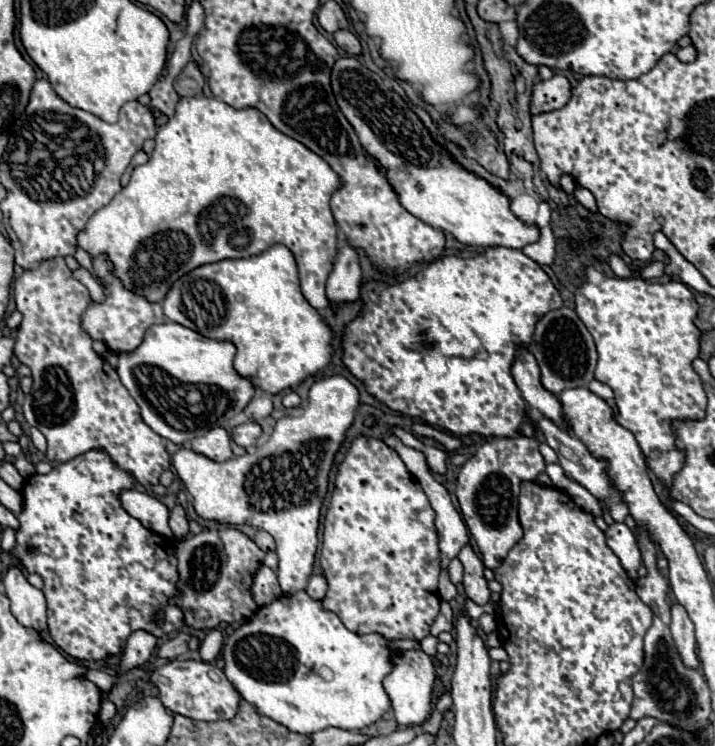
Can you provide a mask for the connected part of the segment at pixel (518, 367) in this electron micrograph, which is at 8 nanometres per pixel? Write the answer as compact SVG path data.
M518 346L518 350L516 350L516 360L512 364L512 376L514 376L516 386L522 392L524 400L534 410L538 410L542 416L550 418L558 426L566 428L566 422L562 418L562 406L560 406L558 398L552 392L544 390L544 386L540 384L538 364L526 346Z

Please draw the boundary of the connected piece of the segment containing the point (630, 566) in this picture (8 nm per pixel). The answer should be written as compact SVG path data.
M610 524L606 530L606 544L620 558L620 564L632 580L638 580L638 568L642 564L642 554L632 530L626 524Z

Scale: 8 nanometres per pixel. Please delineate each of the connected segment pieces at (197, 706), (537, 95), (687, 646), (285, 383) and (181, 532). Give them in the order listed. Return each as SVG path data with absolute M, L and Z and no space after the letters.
M172 660L154 670L150 674L150 682L158 688L158 698L168 710L188 716L192 720L230 720L238 710L240 694L226 680L224 672L216 664L196 660Z
M554 74L550 80L540 80L538 84L534 84L530 112L532 114L552 112L566 106L568 100L570 100L570 82L566 80L566 76Z
M674 602L672 604L672 638L676 642L676 648L684 660L686 666L690 668L698 668L698 658L696 658L696 638L694 638L694 624L692 620L686 616L686 610L682 608L682 604Z
M274 244L266 252L252 258L222 260L188 272L170 288L168 296L162 302L162 308L164 316L176 324L182 324L218 342L232 342L238 350L234 358L236 372L242 378L248 378L254 384L254 388L268 394L280 394L282 390L300 384L306 376L322 370L332 356L332 332L322 322L320 314L302 296L296 260L292 252L282 244Z
M174 506L174 512L170 512L170 528L176 538L184 538L188 534L188 522L182 506Z

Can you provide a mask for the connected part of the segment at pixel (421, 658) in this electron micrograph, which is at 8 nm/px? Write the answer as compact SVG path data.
M400 650L392 656L392 672L384 678L384 690L390 696L394 716L400 724L422 724L432 710L432 686L436 680L432 660L422 650Z

